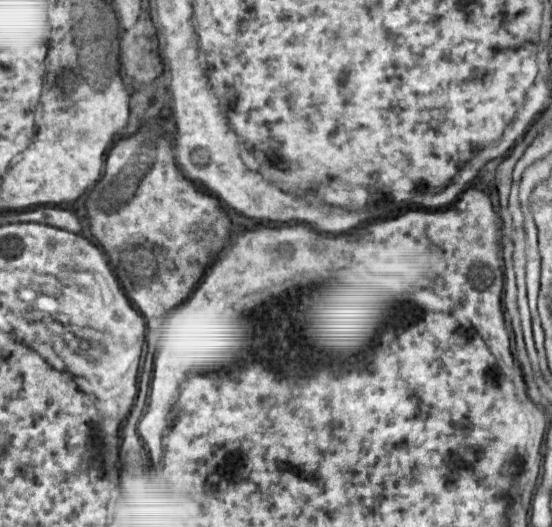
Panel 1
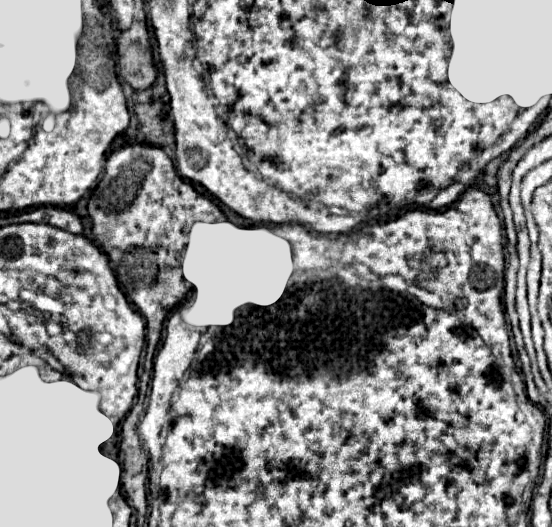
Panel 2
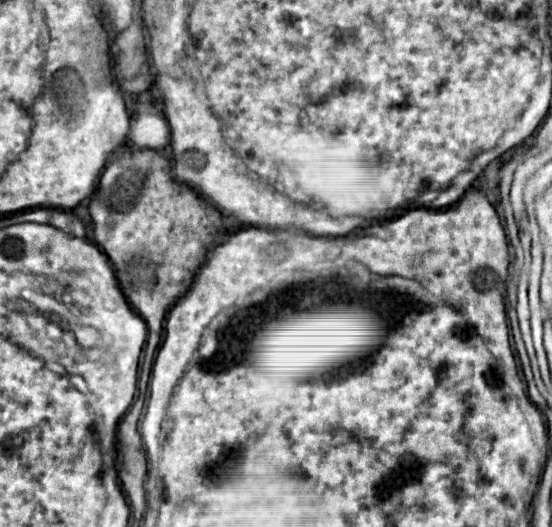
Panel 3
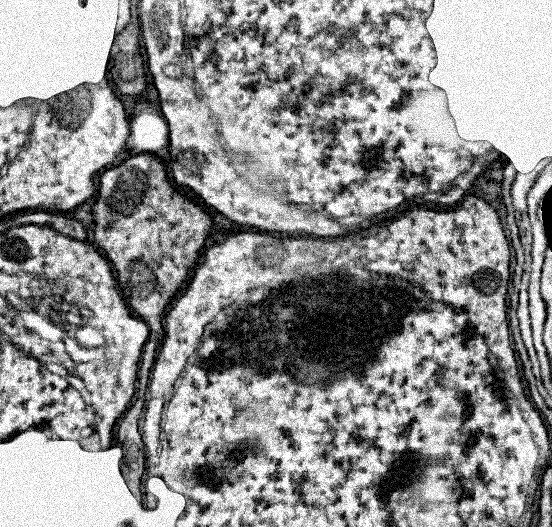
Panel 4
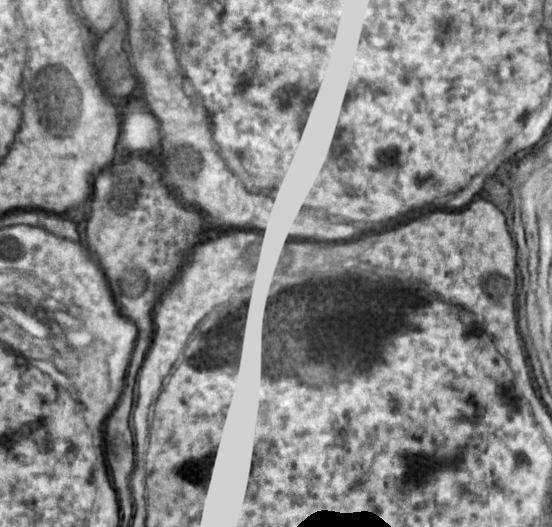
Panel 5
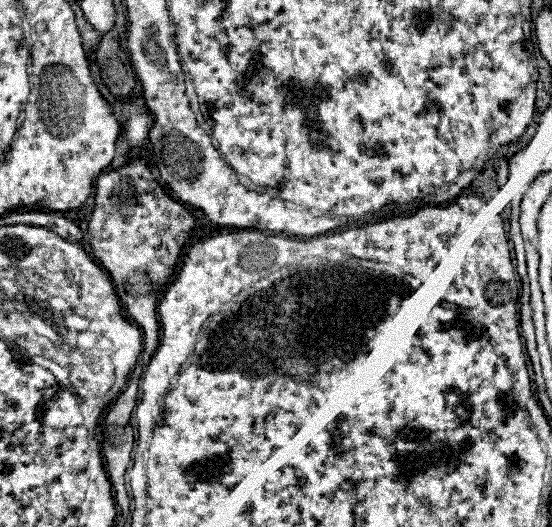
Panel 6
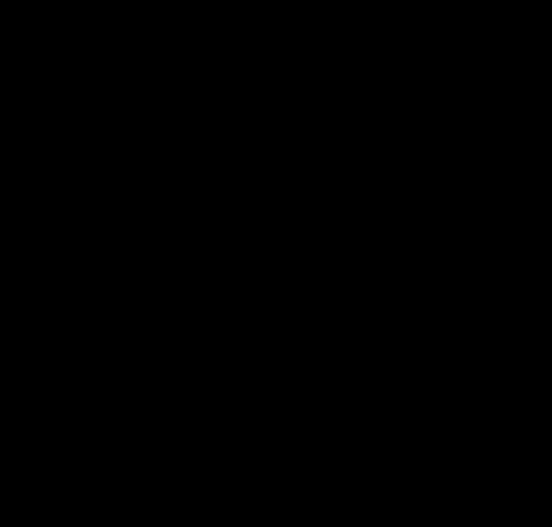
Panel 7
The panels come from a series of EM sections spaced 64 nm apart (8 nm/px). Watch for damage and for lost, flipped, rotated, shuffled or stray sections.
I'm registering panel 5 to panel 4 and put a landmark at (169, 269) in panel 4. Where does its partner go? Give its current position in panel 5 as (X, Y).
(162, 267)

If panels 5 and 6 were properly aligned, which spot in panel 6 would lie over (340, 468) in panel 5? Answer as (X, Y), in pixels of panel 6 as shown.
(329, 468)

